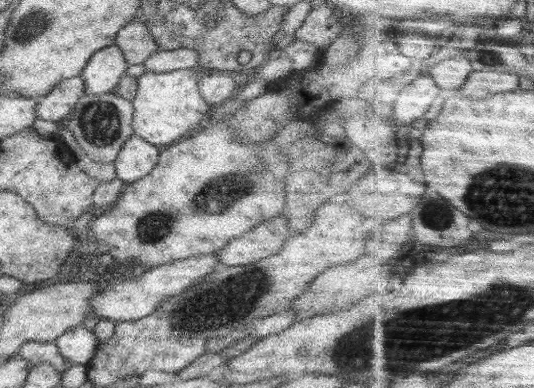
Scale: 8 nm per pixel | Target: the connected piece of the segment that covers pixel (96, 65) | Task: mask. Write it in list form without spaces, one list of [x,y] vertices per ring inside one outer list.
[[[116,44],[93,53],[80,74],[85,82],[85,95],[115,93],[117,83],[128,66],[123,52]]]

